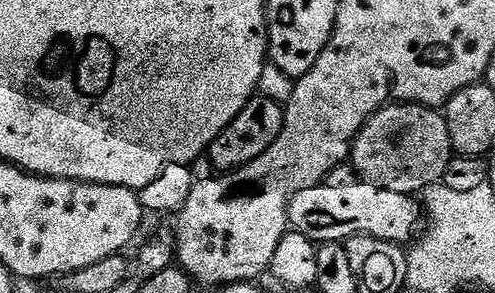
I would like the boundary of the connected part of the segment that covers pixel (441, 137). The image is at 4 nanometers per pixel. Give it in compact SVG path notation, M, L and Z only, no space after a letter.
M408 100L403 104L385 104L369 115L364 126L356 133L350 162L363 181L373 182L378 188L386 188L390 192L416 196L443 179L448 161L453 156L447 117L439 109Z

